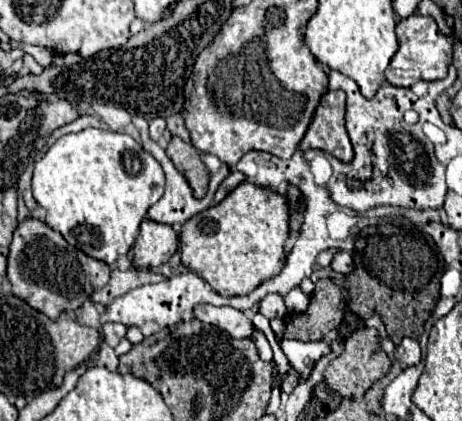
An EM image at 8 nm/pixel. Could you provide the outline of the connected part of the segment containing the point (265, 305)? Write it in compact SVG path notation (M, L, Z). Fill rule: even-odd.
M267 294L259 304L259 312L267 318L283 318L287 314L283 298L277 294Z

